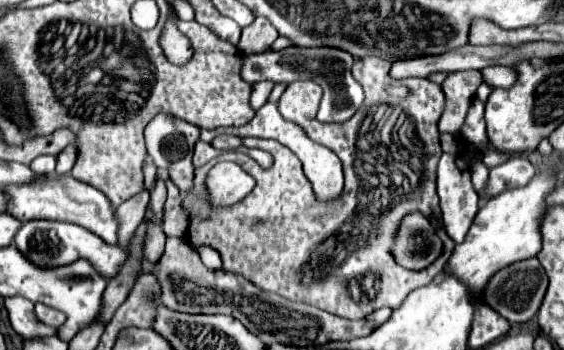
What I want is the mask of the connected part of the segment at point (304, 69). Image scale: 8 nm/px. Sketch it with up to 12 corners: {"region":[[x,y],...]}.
{"region":[[339,48],[243,56],[249,84],[313,80],[317,120],[345,122],[363,102],[355,58]]}

